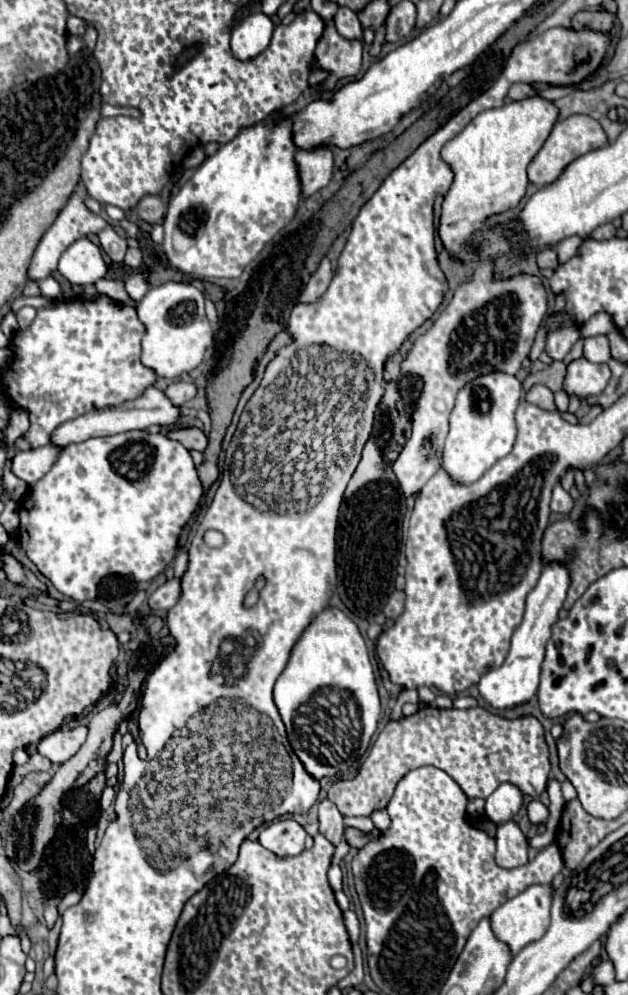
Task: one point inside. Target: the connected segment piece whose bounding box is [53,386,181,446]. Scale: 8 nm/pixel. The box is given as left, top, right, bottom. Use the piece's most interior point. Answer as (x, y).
(153, 407)

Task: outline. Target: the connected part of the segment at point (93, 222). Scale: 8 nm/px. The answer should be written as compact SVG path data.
M73 192L65 204L65 208L61 208L59 216L55 218L55 222L47 228L47 232L43 234L43 238L39 240L39 246L35 248L35 254L33 254L33 260L31 260L31 266L29 266L29 278L31 280L41 280L41 278L47 278L51 276L53 270L57 270L57 262L61 258L61 254L69 248L69 244L73 244L77 238L83 238L87 236L89 232L91 234L97 234L101 232L103 228L107 226L107 222L99 216L99 214L93 214L81 200L81 196L77 192Z

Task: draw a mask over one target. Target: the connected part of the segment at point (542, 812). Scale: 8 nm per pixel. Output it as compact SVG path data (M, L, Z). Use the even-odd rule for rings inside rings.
M533 800L529 806L527 806L527 816L533 824L543 824L547 822L549 818L549 808L541 802L541 800Z

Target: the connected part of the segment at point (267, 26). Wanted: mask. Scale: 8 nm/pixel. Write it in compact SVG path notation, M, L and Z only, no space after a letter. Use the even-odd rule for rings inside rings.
M253 12L243 18L231 34L231 50L235 58L249 60L263 52L273 36L273 22L263 12Z

